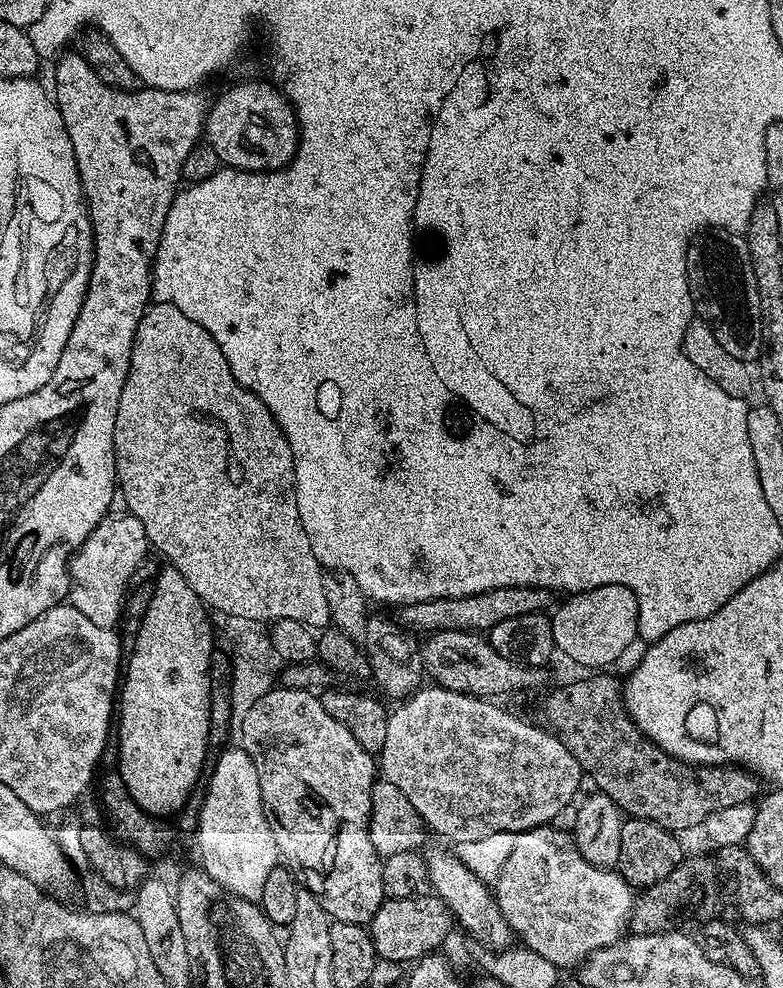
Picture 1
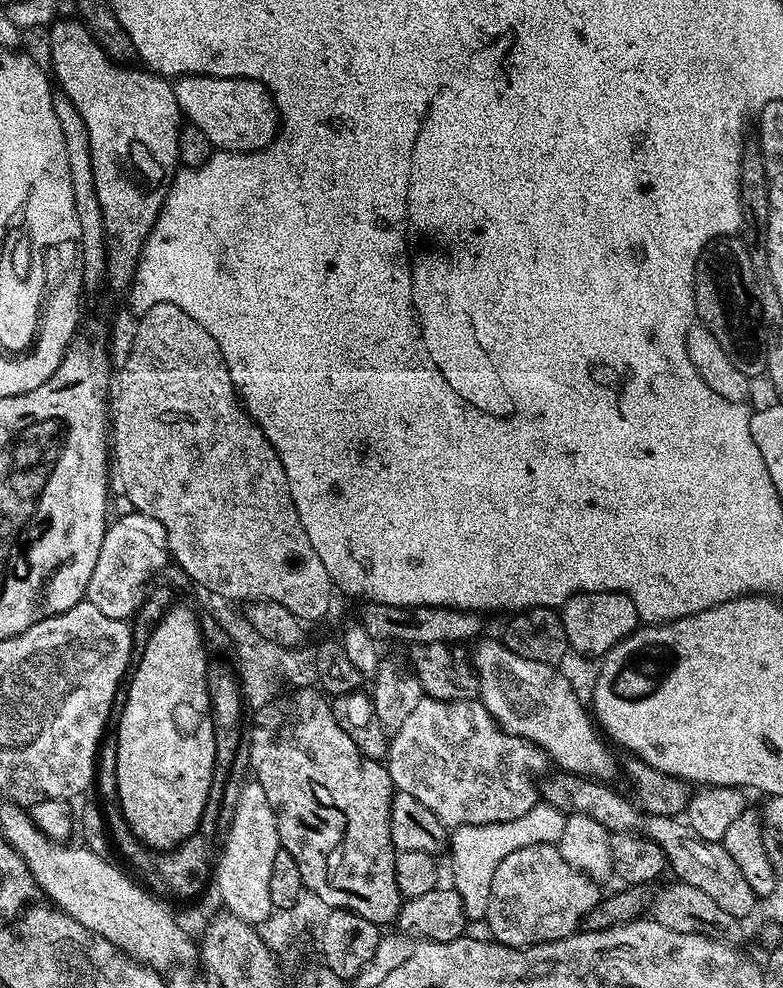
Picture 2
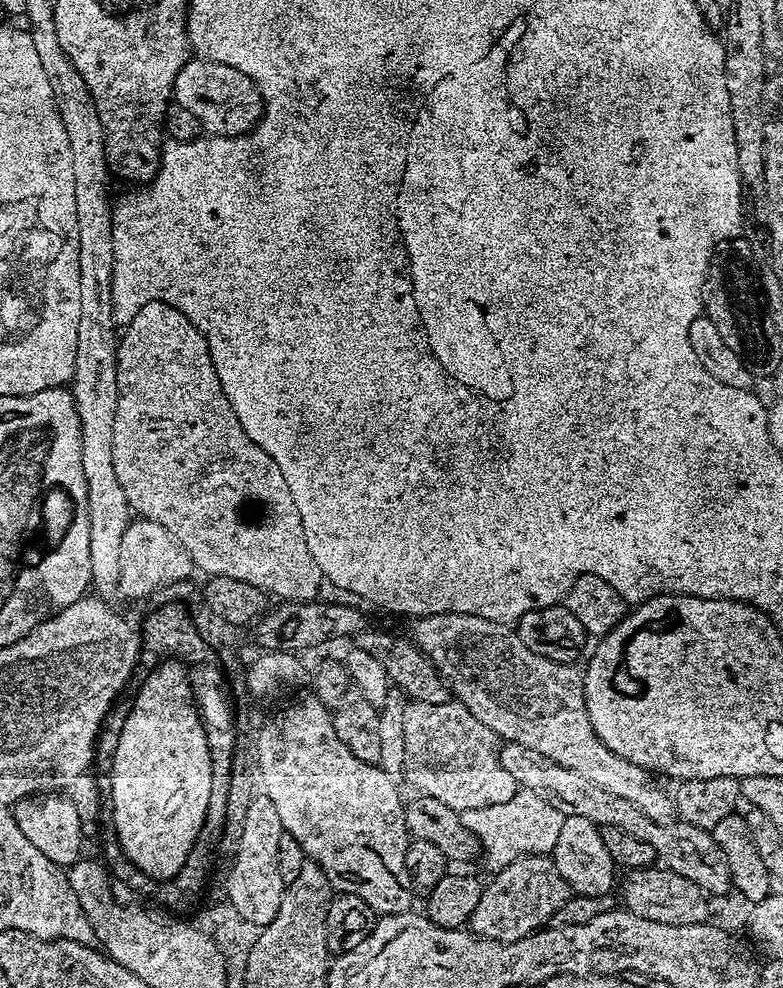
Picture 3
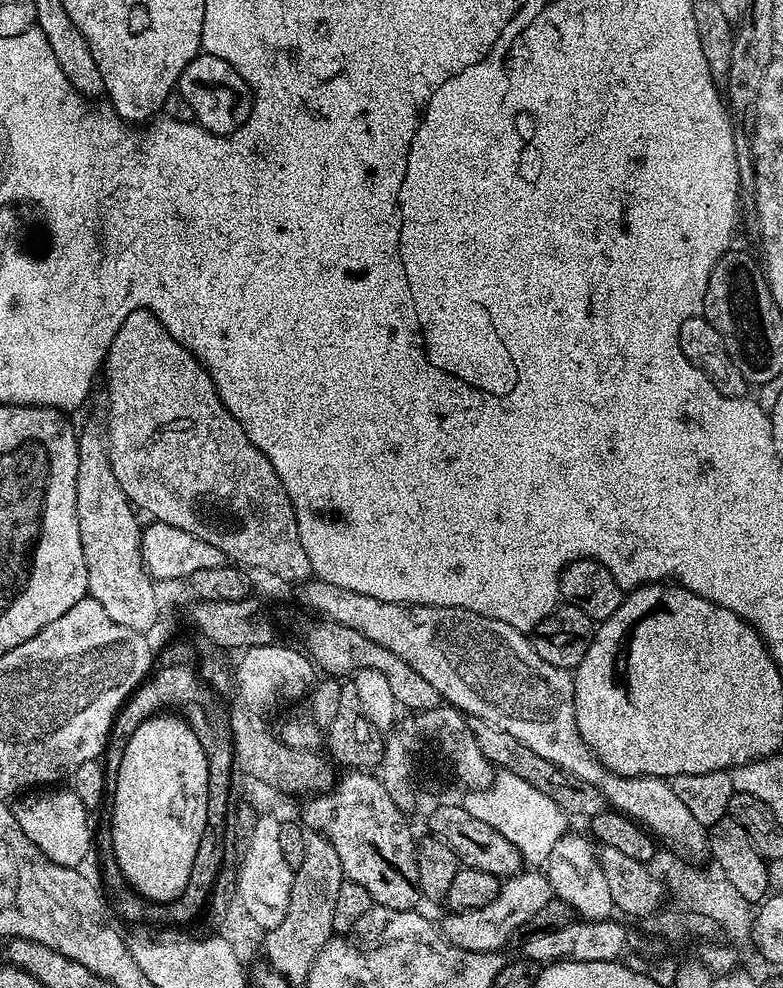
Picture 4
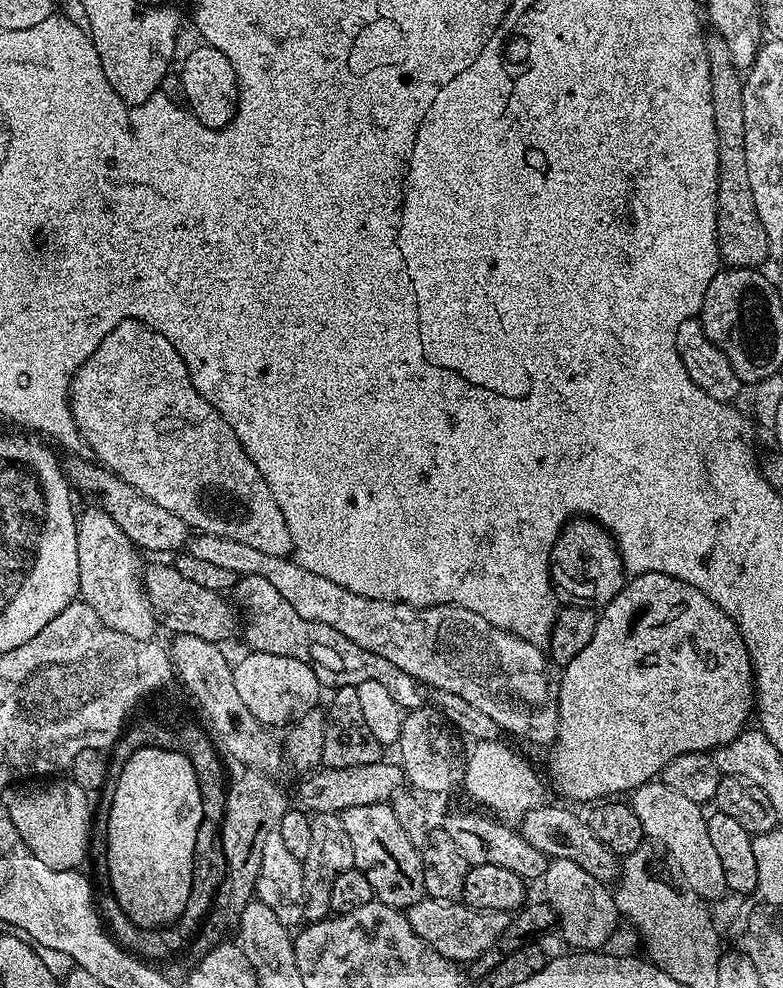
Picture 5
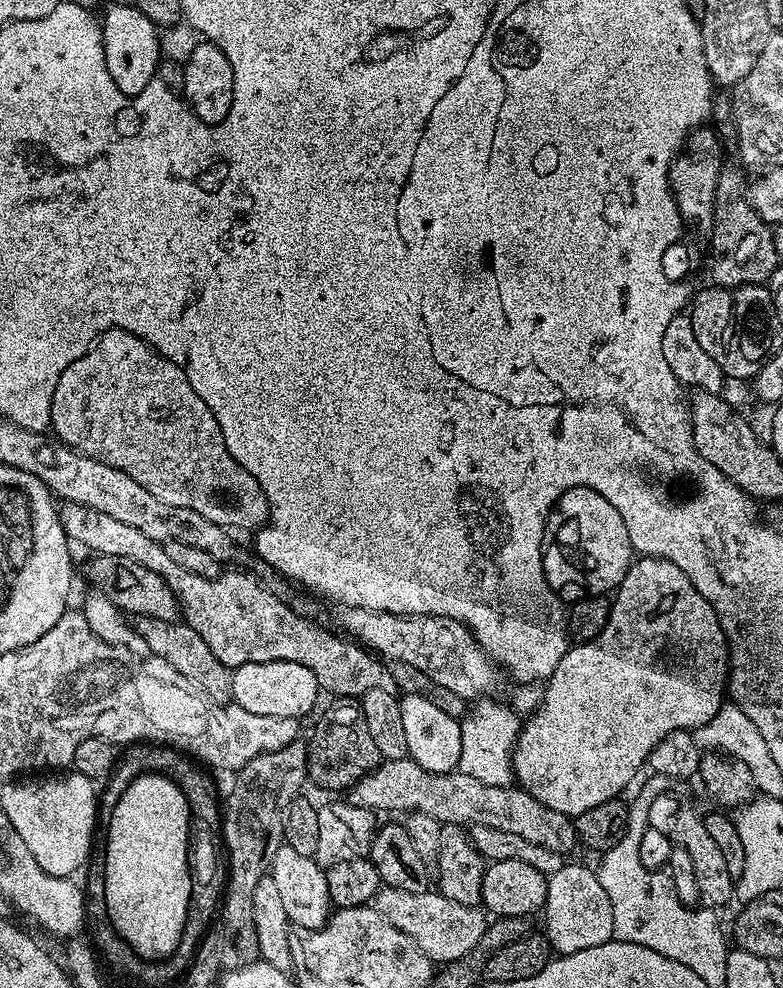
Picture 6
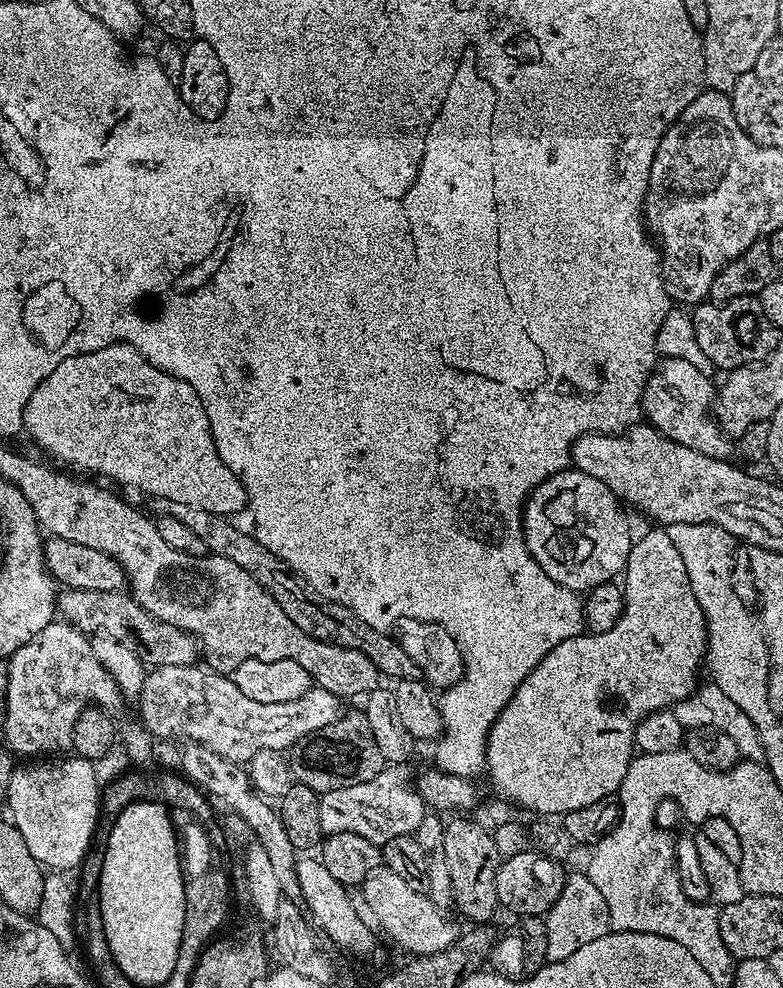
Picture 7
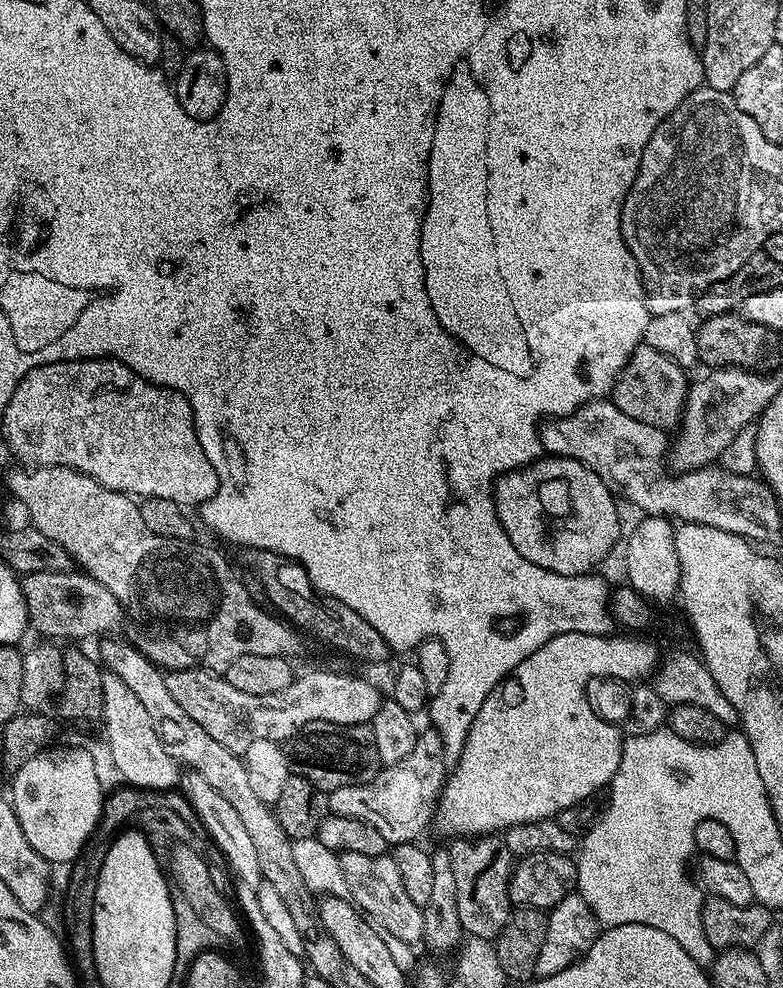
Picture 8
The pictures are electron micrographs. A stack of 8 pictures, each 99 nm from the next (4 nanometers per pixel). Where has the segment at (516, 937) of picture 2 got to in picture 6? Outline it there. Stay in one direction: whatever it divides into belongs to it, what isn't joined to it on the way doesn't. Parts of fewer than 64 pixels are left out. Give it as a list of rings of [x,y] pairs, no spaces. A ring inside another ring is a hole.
[[[381,887],[374,899],[374,907],[390,926],[402,930],[437,965],[443,966],[479,944],[486,927],[485,913],[476,908],[467,908],[458,902],[450,902],[439,890],[411,892],[397,888]]]

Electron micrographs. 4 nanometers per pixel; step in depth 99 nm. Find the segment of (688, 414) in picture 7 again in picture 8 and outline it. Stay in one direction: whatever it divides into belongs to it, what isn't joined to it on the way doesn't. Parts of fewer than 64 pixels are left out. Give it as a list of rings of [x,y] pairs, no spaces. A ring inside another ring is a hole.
[[[641,342],[636,345],[634,354],[628,359],[624,373],[616,379],[616,386],[612,390],[610,399],[618,406],[618,410],[622,410],[622,414],[630,414],[630,418],[638,422],[646,422],[646,426],[676,430],[680,427],[680,419],[684,417],[684,403],[688,398],[690,387],[690,380],[684,376],[687,376],[685,369],[681,368],[678,362],[666,358],[666,354],[654,350],[654,346]]]

